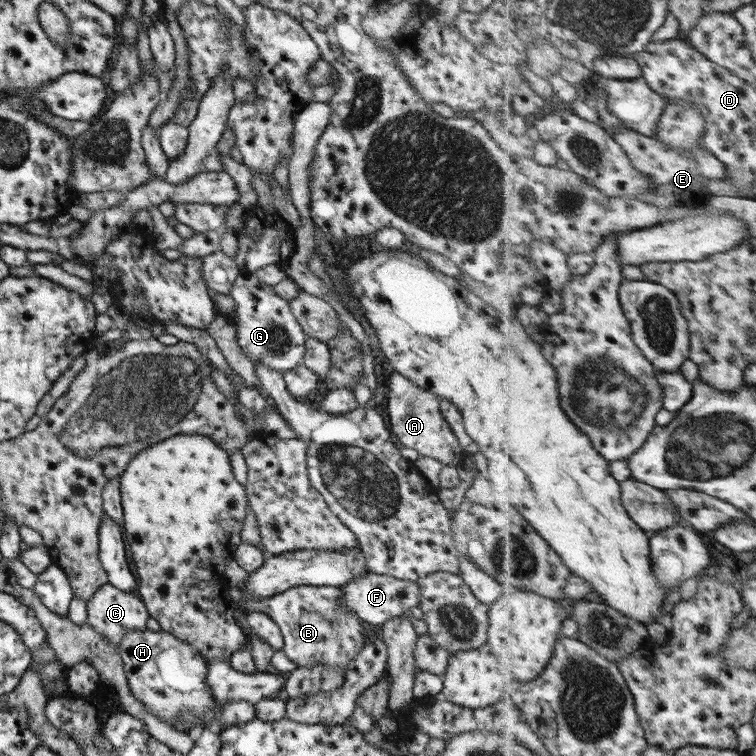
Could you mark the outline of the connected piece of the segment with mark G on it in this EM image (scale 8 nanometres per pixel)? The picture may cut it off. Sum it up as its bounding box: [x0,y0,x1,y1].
[225,272,306,373]

